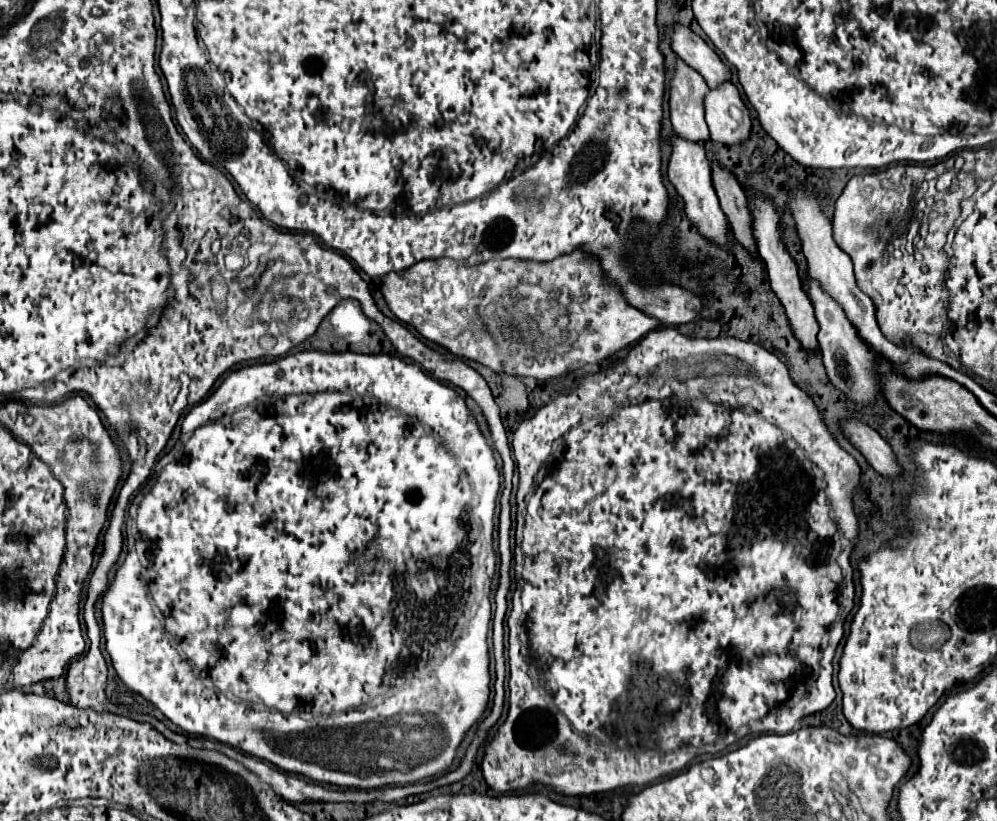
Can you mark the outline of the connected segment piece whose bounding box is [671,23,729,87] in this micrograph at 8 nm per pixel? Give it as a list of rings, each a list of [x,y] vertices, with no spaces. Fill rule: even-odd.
[[[675,23],[671,33],[671,49],[689,63],[695,71],[703,75],[709,87],[717,87],[717,83],[727,81],[729,71],[723,65],[723,61],[717,57],[717,53],[701,39],[697,33],[693,33],[689,27]]]

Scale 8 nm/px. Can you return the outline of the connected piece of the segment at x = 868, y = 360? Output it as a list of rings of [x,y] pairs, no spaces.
[[[807,275],[807,295],[815,307],[815,317],[819,323],[817,341],[819,341],[819,347],[823,353],[823,365],[827,369],[831,383],[855,403],[867,405],[875,401],[881,389],[877,383],[877,375],[873,373],[873,355],[869,355],[869,349],[857,337],[857,331],[853,329],[845,311],[841,311],[841,305],[829,293],[825,293],[823,287],[811,275]]]

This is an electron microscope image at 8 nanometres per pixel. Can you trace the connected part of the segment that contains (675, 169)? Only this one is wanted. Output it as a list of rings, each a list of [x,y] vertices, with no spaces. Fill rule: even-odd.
[[[671,135],[671,155],[669,155],[669,181],[677,189],[677,193],[685,199],[685,213],[691,223],[699,229],[699,233],[719,245],[727,243],[727,217],[719,207],[719,199],[711,185],[711,169],[705,157],[705,149],[701,143],[681,139],[679,135]]]

